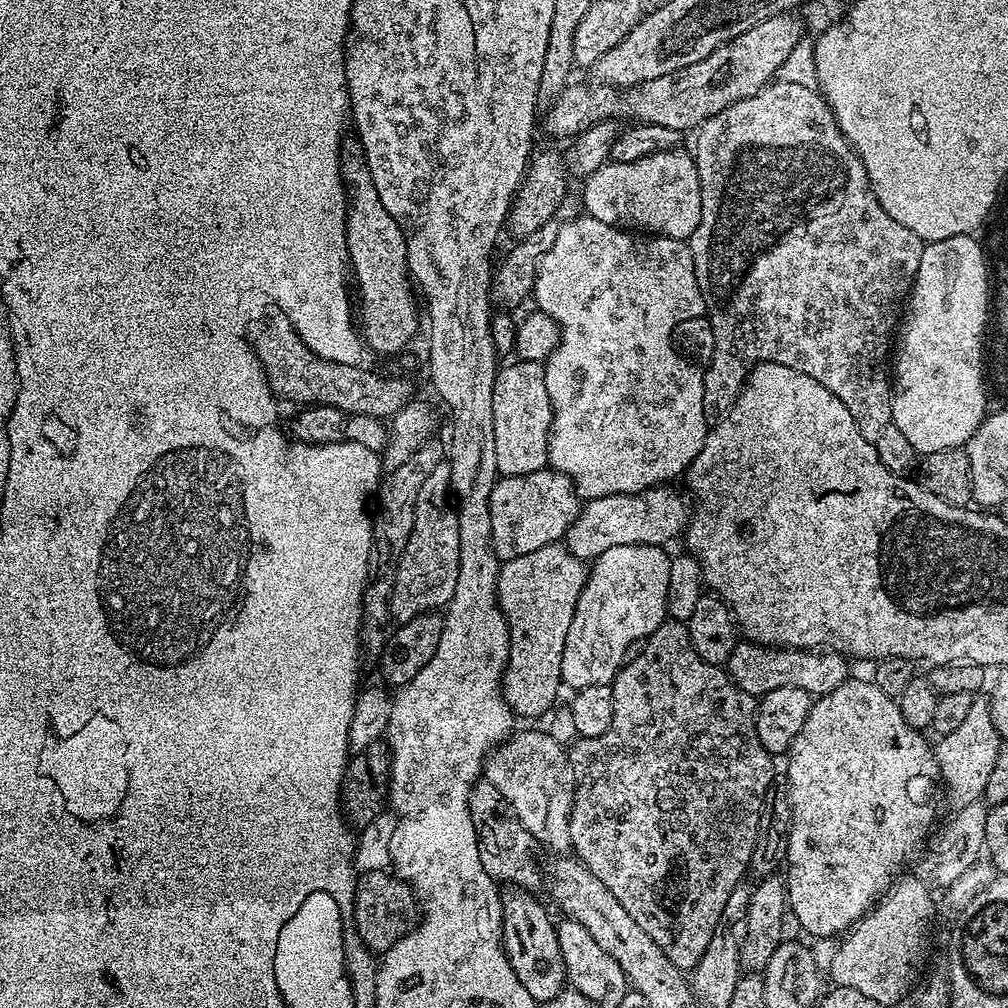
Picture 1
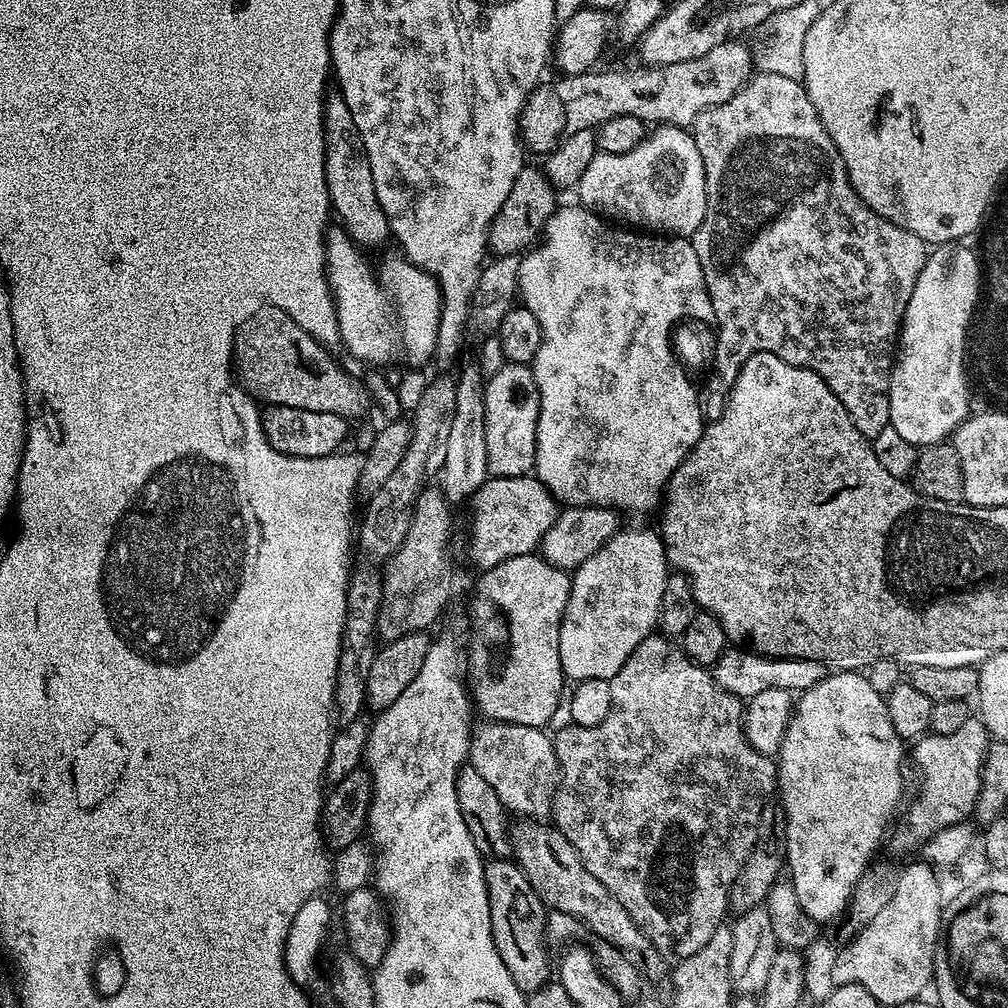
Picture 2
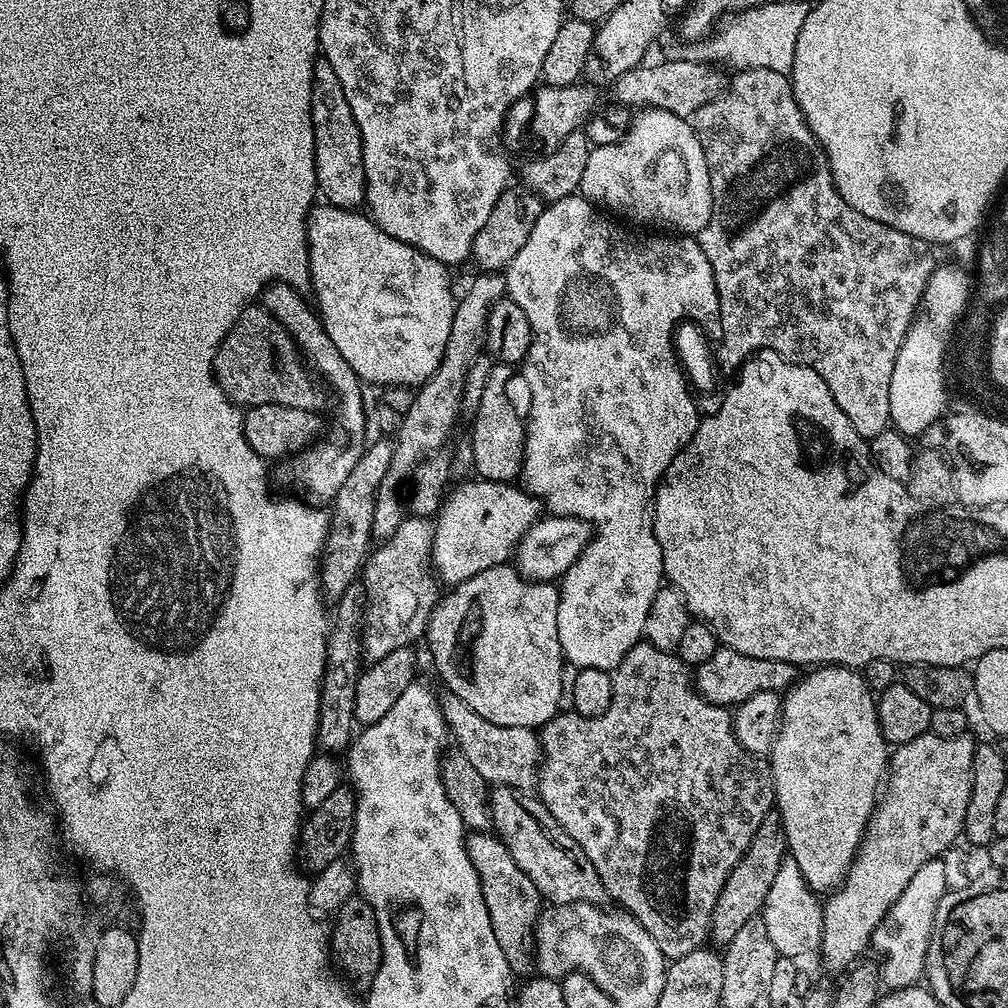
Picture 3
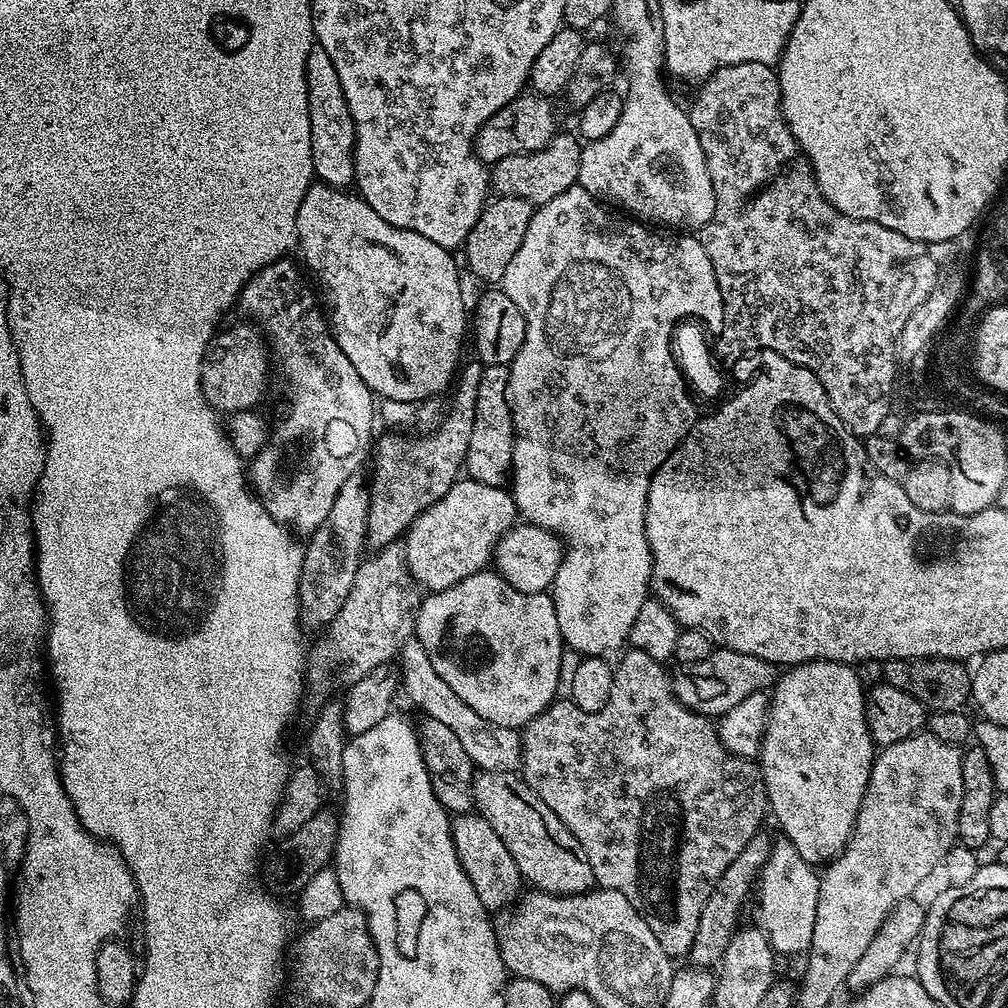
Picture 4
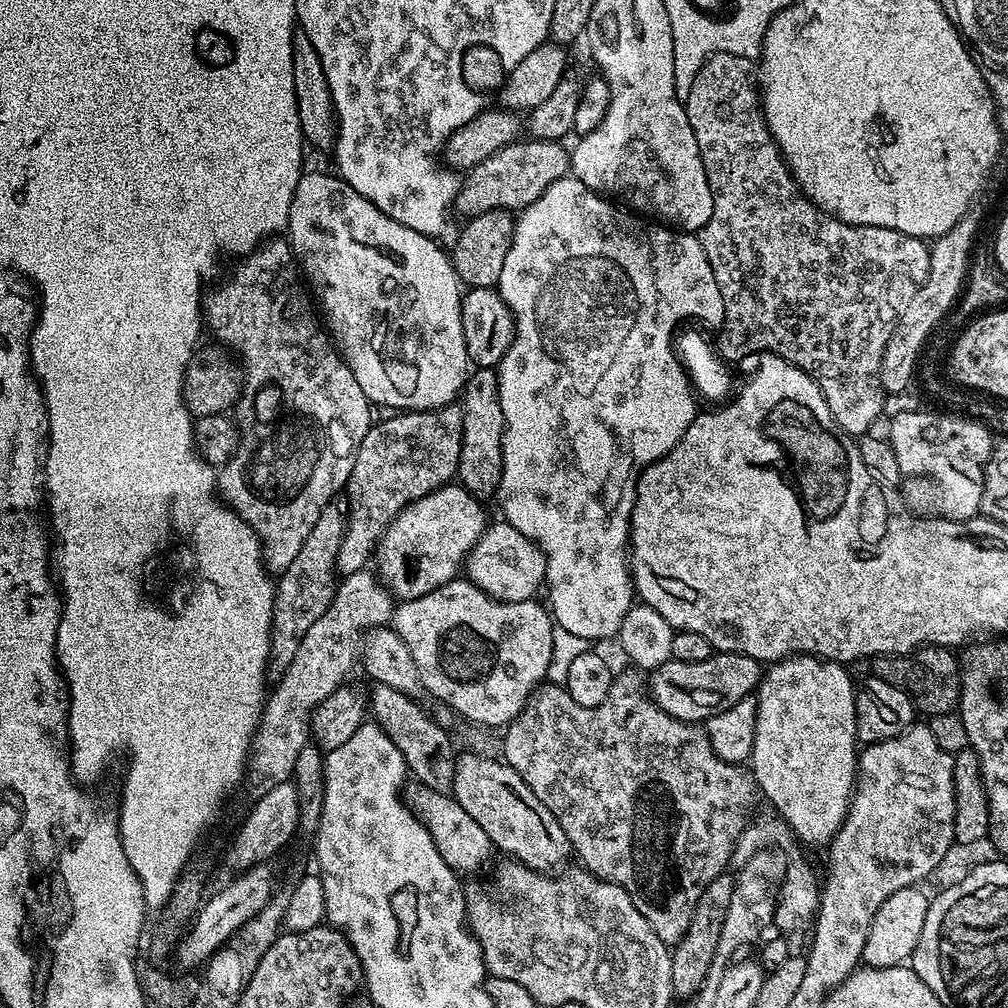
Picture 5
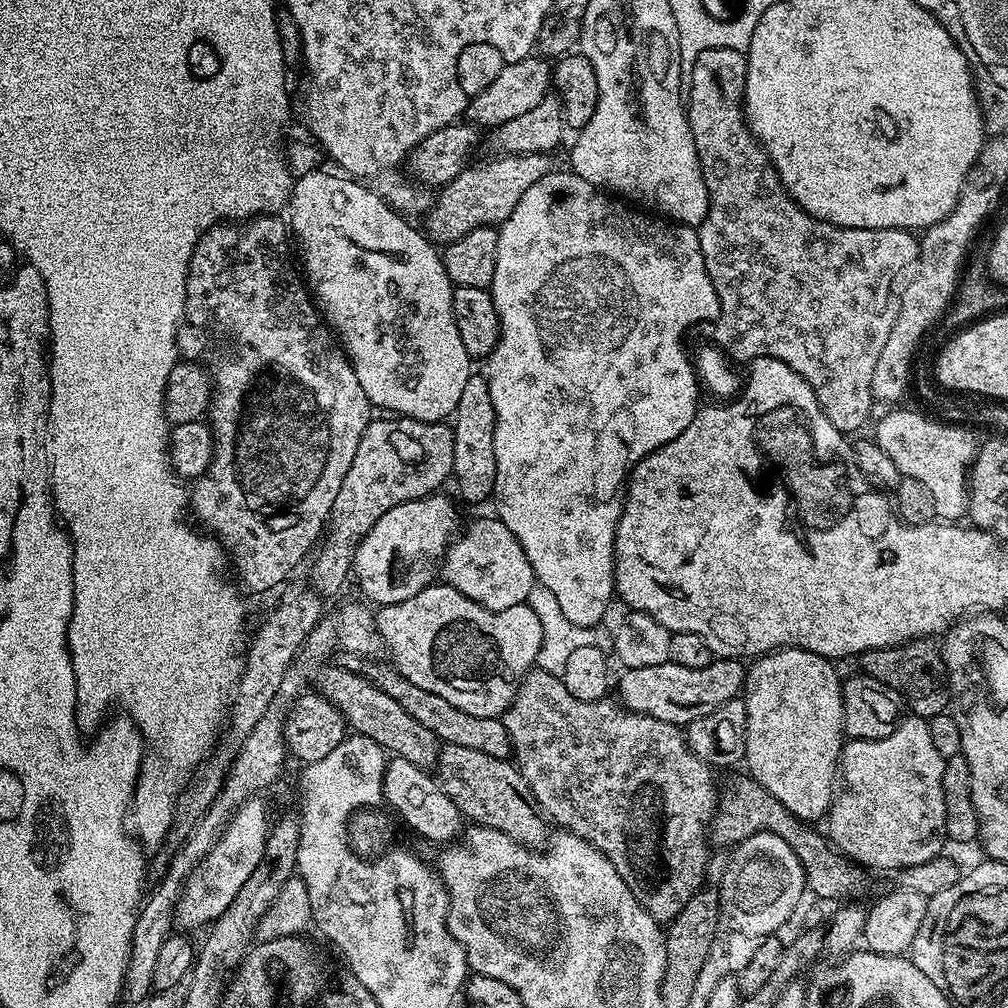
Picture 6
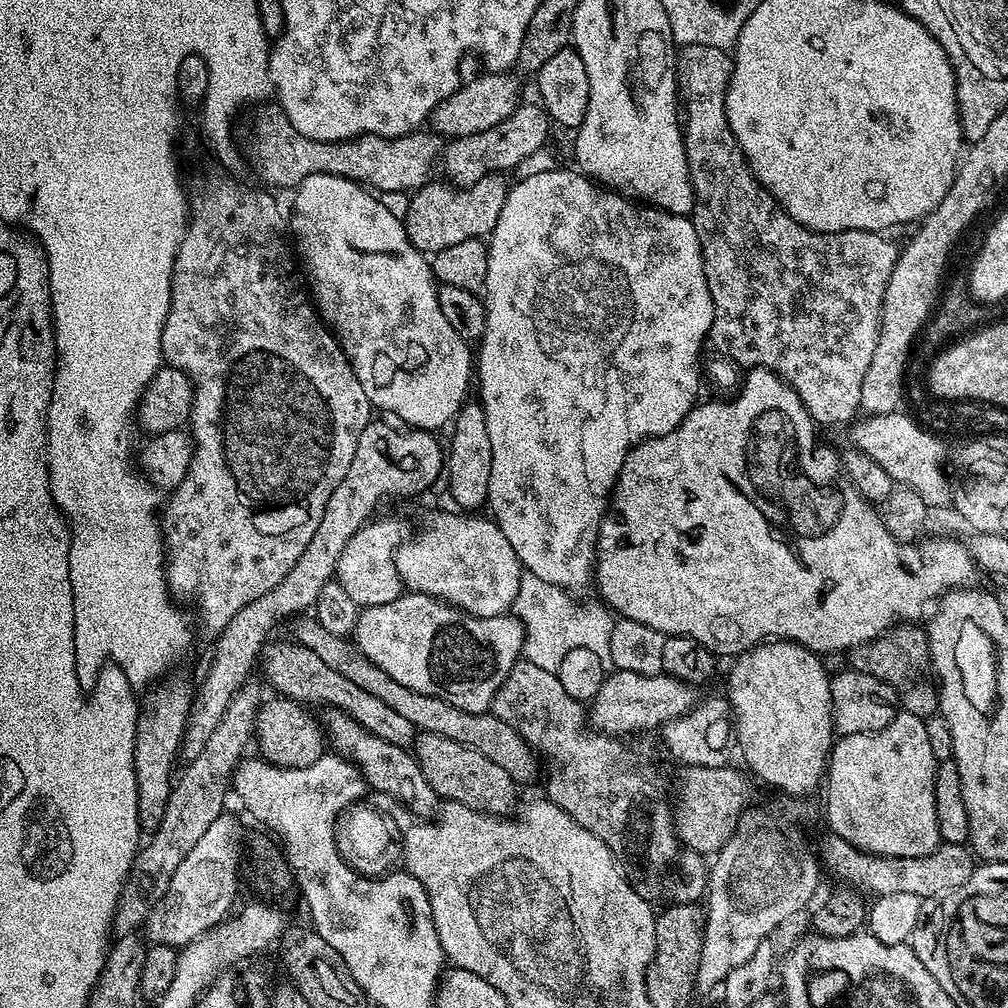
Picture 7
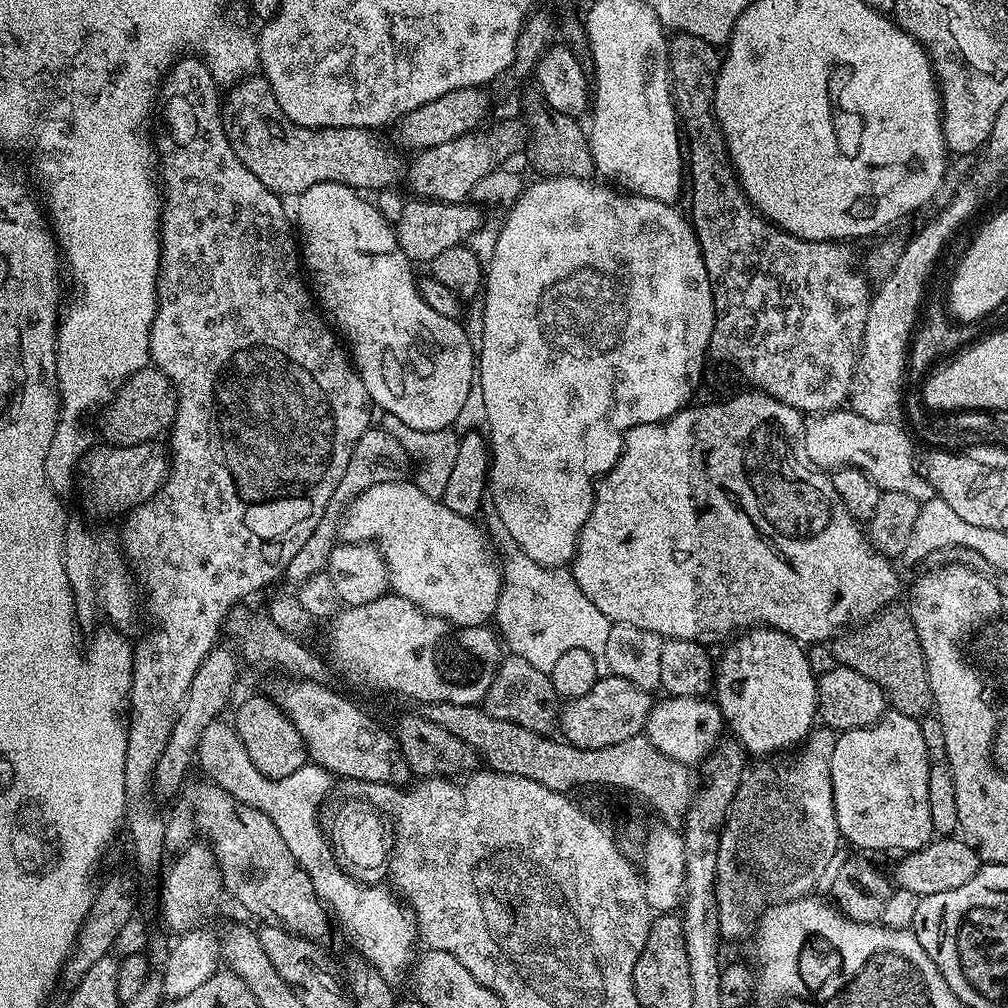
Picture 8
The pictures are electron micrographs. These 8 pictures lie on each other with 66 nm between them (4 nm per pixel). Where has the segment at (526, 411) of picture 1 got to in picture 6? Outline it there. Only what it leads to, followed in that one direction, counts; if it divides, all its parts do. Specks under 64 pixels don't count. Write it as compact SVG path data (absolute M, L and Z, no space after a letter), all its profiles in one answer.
M473 374L458 398L458 406L451 425L454 440L454 462L452 476L456 488L460 491L459 499L468 504L480 504L493 499L495 486L495 426L496 414L491 402L490 386L484 374Z

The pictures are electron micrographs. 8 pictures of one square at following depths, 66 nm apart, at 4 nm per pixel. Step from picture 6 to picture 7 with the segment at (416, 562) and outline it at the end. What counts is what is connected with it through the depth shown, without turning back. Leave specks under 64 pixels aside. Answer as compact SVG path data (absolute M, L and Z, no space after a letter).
M388 516L385 520L373 519L357 530L343 547L338 558L334 579L341 584L343 590L361 609L370 606L382 606L386 602L394 602L405 591L396 569L396 550L409 539L410 531L400 520Z

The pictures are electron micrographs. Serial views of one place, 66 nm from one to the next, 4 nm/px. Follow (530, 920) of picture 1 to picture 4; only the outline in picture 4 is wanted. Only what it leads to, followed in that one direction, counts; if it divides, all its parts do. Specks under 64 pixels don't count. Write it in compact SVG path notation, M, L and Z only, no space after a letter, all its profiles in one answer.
M456 814L451 817L450 823L458 862L462 870L466 870L482 906L489 913L496 914L515 904L522 895L522 877L514 858L510 858L510 850L506 850L506 842L494 834L494 826L478 814Z

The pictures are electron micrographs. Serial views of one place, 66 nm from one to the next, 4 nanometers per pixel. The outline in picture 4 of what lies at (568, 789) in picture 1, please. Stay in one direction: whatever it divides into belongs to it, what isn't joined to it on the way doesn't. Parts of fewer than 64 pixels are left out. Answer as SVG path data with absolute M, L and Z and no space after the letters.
M409 639L398 653L399 660L398 680L403 695L405 692L424 711L423 715L427 719L450 726L477 769L485 772L516 772L520 768L520 732L514 728L498 726L482 718L482 714L474 714L474 710L470 710L470 706L466 706L466 702L462 702L462 698L458 698L458 694L454 694L450 686L442 682L442 678L438 678L419 640Z

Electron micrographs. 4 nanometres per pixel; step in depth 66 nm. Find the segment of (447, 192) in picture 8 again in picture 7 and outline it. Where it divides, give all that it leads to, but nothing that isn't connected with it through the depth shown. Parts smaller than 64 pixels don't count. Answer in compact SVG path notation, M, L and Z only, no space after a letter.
M526 102L520 105L510 118L506 118L505 122L500 122L489 130L451 139L443 149L442 166L445 166L450 176L448 178L457 187L473 185L486 176L514 170L527 156L547 145L550 130L552 123L543 105Z

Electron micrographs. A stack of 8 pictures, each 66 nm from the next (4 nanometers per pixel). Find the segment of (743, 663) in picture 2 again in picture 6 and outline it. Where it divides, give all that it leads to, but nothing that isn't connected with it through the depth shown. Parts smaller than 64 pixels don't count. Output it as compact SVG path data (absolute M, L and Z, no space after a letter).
M716 658L701 668L678 666L671 662L658 666L624 668L620 676L619 703L631 712L646 714L662 722L687 726L698 718L729 704L744 691L746 668L736 658Z

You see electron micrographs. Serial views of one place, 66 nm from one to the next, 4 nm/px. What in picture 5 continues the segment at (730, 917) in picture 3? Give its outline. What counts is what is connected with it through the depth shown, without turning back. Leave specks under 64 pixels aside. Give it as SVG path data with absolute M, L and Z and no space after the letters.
M728 874L714 878L714 882L710 882L710 886L702 890L702 898L698 898L698 906L694 906L694 914L690 918L686 934L671 949L673 997L691 998L704 984L718 950L718 934L722 934L722 922L730 910L730 894L733 890L734 879Z

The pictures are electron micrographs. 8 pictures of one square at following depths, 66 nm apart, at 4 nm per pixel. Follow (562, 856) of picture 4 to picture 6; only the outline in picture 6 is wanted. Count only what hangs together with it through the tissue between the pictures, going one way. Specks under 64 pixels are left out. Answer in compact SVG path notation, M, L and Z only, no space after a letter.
M444 744L436 759L440 788L458 806L465 821L482 828L493 828L506 834L514 842L540 850L549 843L549 821L532 797L526 778L511 759L499 760L465 746Z

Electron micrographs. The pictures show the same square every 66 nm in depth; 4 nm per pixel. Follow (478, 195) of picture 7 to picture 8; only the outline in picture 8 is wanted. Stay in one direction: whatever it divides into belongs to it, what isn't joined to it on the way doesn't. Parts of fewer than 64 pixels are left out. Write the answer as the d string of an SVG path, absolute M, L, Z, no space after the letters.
M421 198L410 200L401 210L400 217L394 220L394 227L400 252L417 265L427 265L430 260L441 254L442 250L463 245L473 232L482 227L479 212L481 209L475 203L445 204L442 201Z

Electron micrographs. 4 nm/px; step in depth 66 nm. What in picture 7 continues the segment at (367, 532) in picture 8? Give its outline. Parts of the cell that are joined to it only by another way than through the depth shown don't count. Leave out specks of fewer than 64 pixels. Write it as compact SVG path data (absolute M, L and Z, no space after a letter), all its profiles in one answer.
M451 511L434 513L417 536L415 533L397 548L400 581L405 589L435 596L478 618L505 615L516 603L522 575L514 546L510 546L506 534L487 515Z

